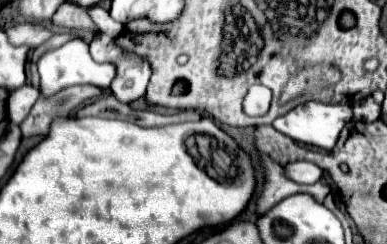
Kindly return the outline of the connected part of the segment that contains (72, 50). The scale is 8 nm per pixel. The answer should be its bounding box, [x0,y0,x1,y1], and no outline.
[39,40,115,98]

